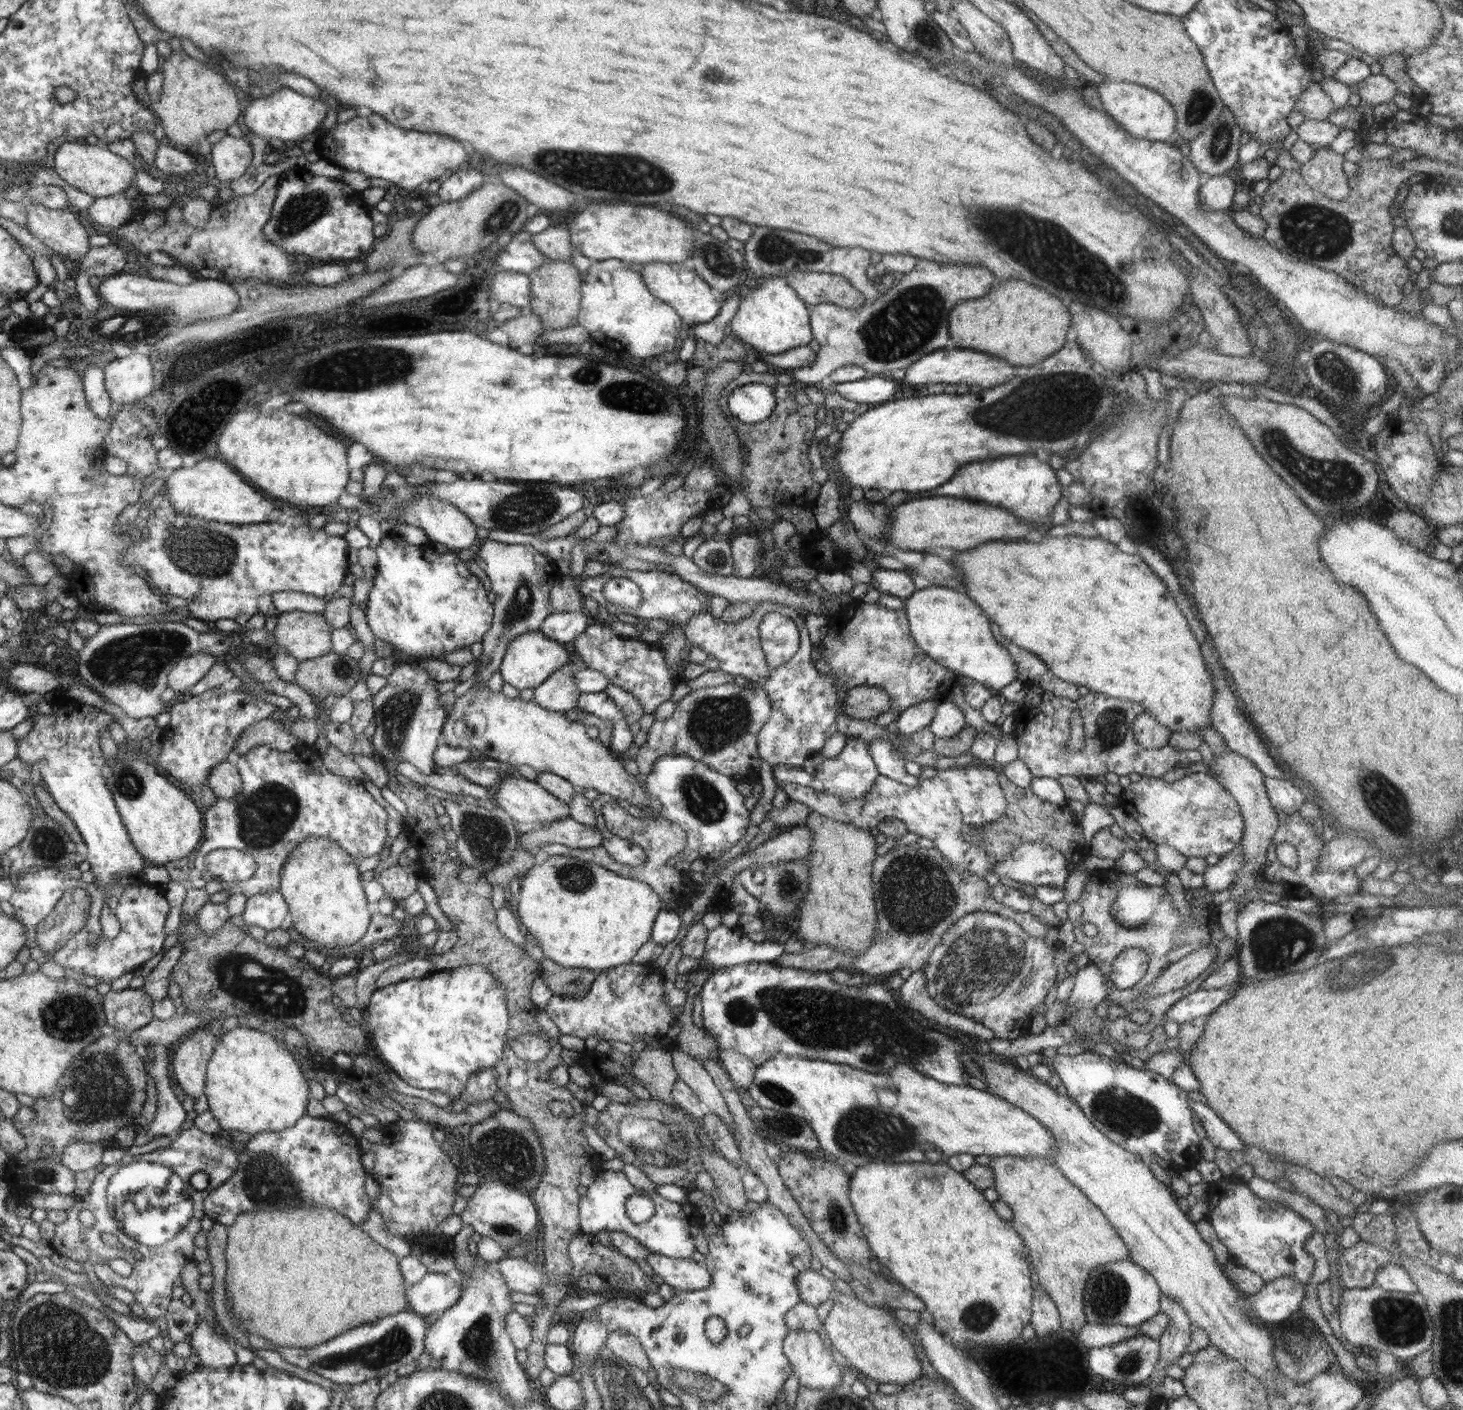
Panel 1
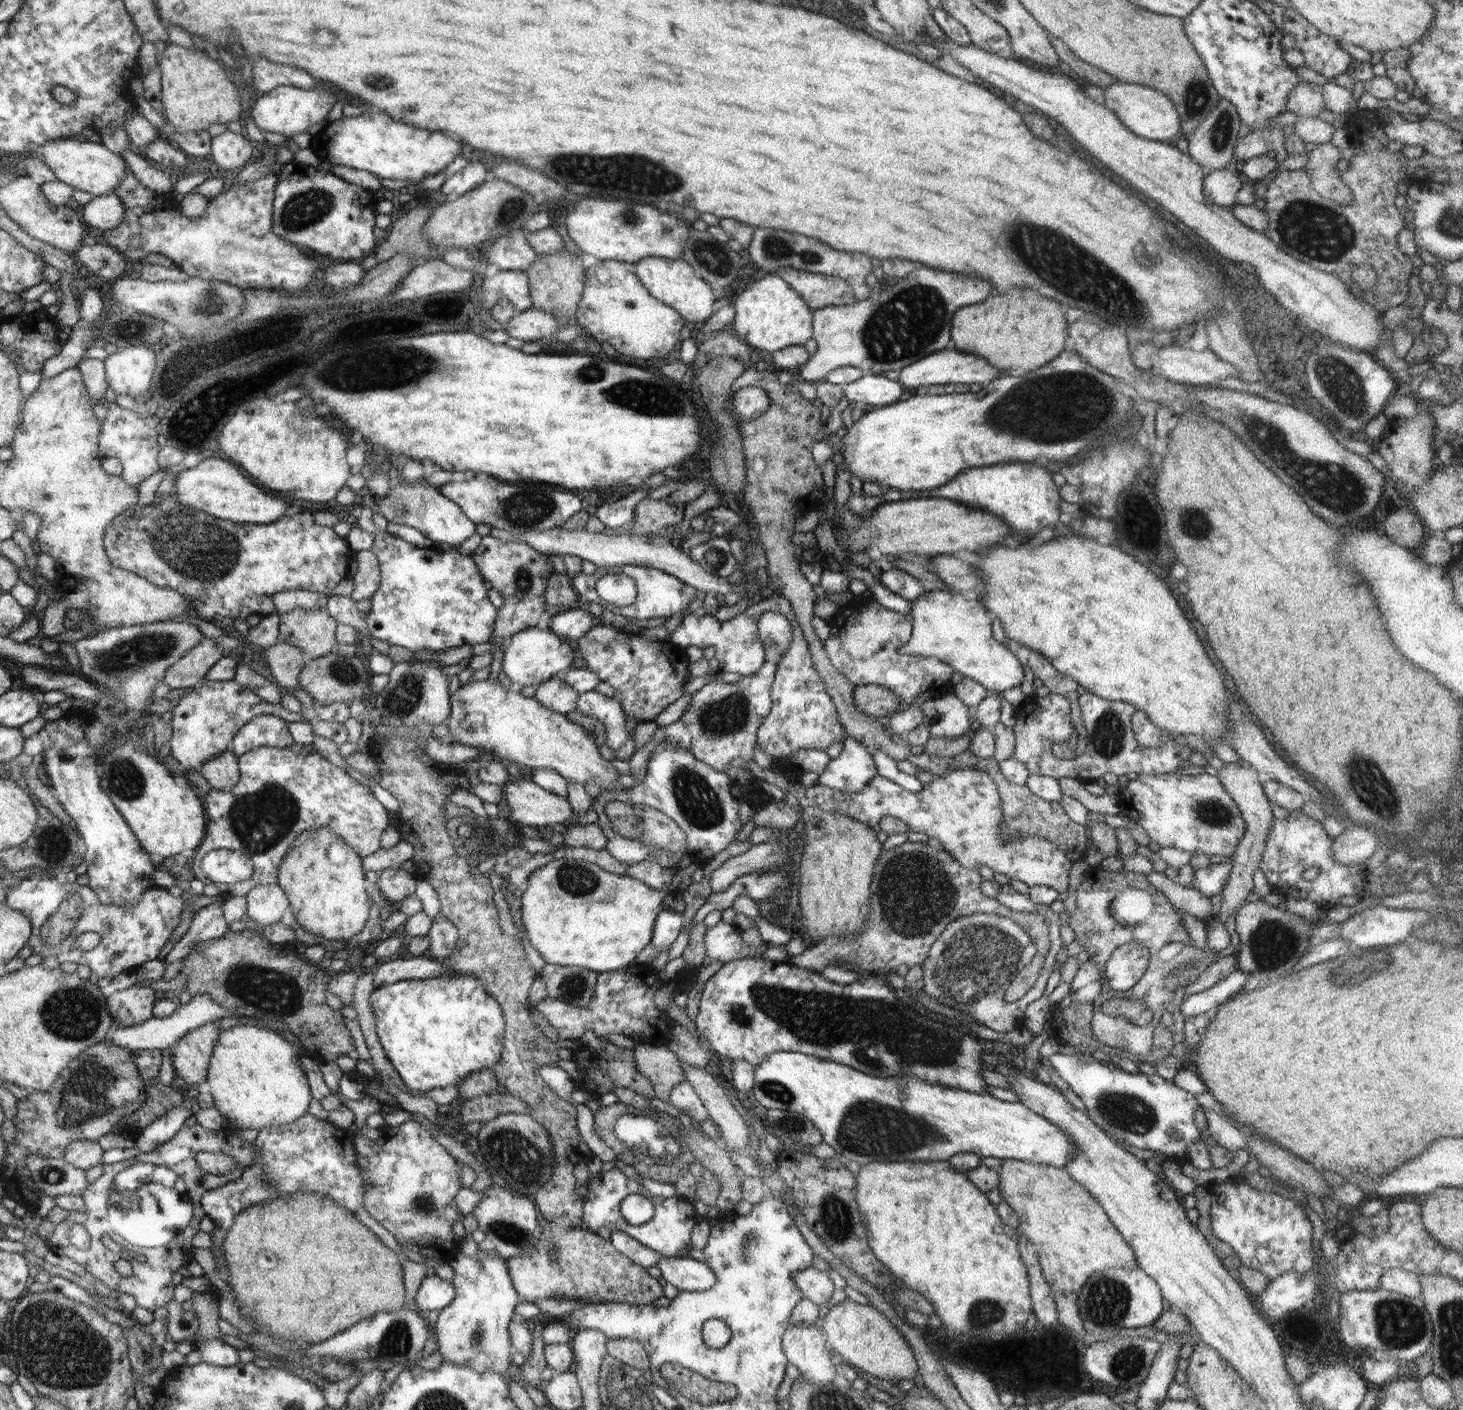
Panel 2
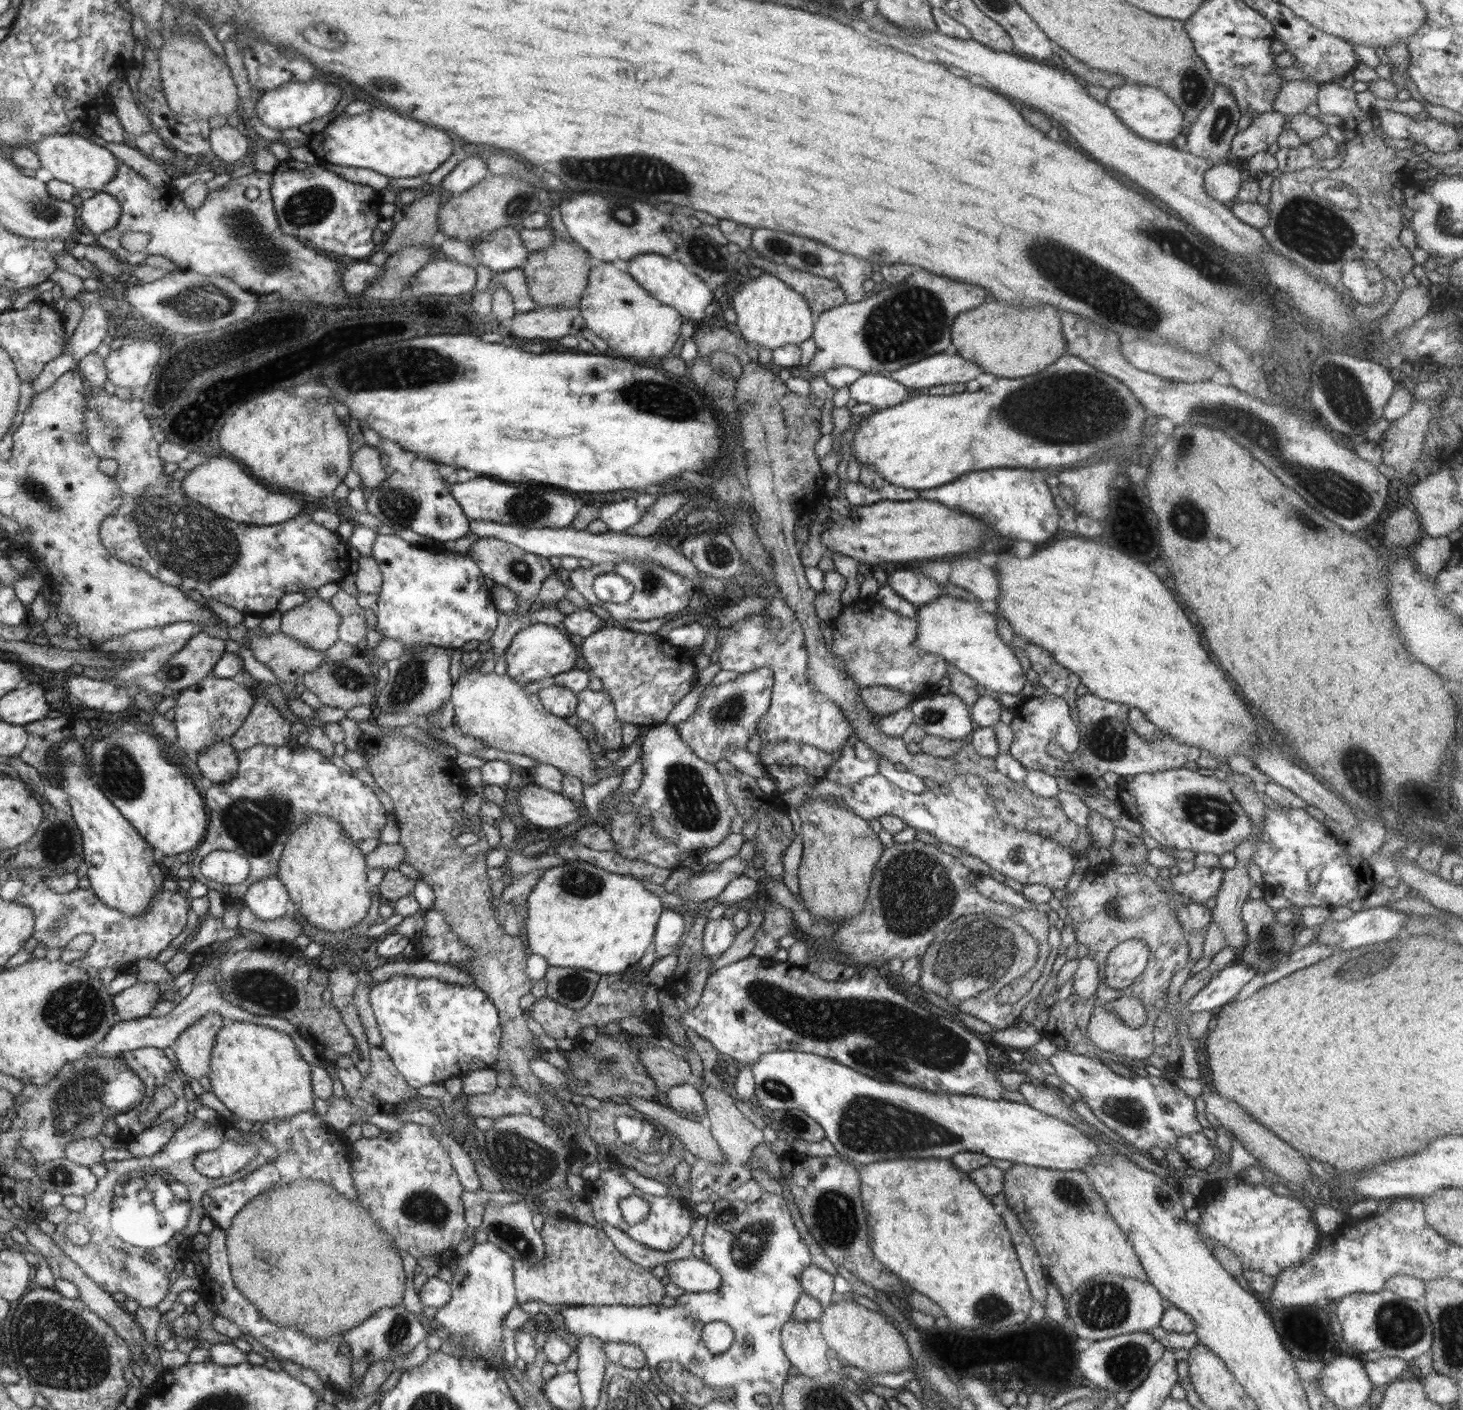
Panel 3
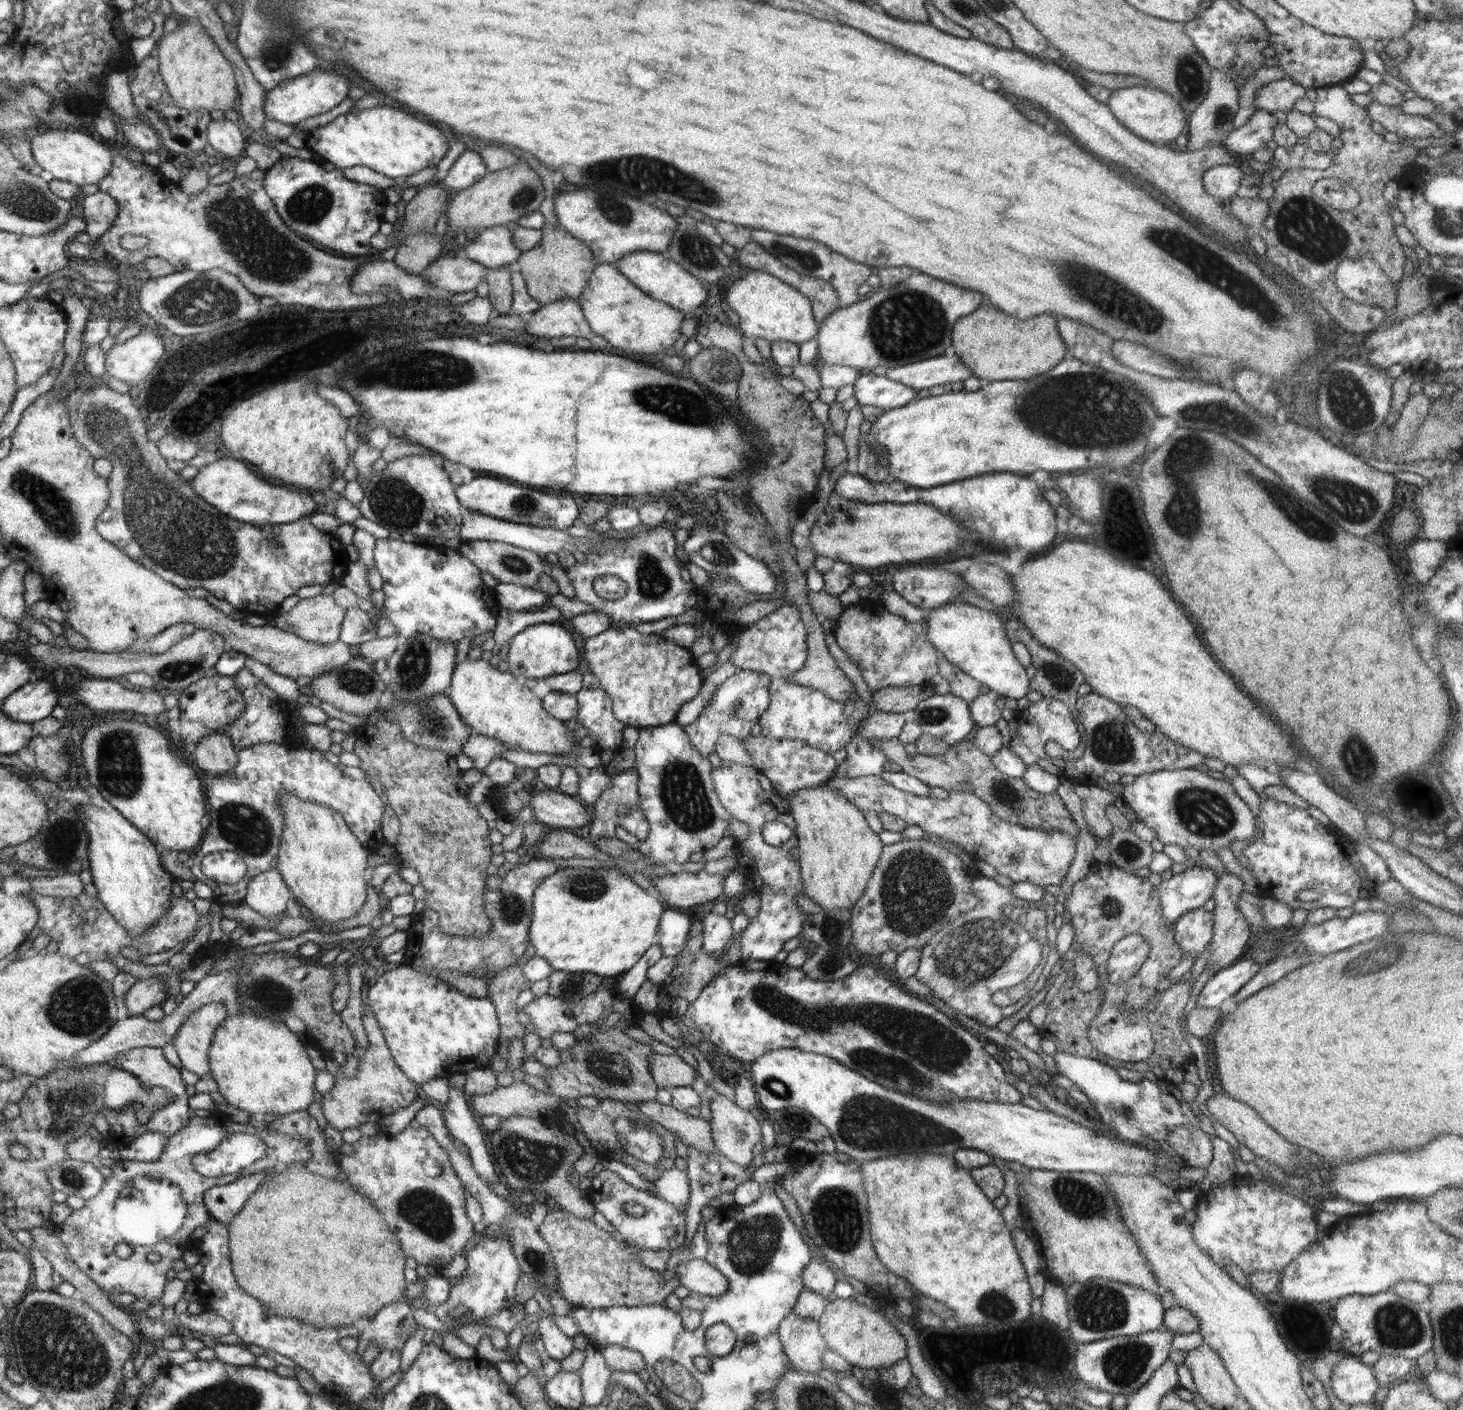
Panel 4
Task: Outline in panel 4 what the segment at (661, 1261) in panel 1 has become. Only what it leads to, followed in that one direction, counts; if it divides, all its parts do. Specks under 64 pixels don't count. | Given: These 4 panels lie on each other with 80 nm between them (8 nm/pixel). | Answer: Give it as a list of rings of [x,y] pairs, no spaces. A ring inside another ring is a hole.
[[[693,1258],[687,1262],[680,1261],[673,1272],[676,1274],[679,1286],[685,1286],[692,1293],[707,1295],[710,1300],[728,1290],[728,1279],[709,1262],[706,1262],[706,1259]]]

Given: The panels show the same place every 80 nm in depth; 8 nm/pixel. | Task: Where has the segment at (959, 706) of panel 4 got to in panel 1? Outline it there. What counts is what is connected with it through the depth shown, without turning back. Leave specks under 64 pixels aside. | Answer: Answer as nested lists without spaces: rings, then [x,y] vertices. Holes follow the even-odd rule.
[[[948,695],[937,704],[936,715],[932,718],[929,730],[938,738],[952,738],[966,727],[965,716]]]

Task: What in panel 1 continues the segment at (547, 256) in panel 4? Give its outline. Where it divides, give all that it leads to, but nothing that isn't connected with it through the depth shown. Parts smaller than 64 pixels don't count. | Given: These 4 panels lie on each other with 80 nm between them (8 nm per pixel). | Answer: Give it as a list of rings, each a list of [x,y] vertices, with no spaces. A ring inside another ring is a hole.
[[[549,259],[546,264],[534,270],[529,274],[531,288],[531,303],[528,309],[531,312],[538,313],[543,319],[543,327],[545,330],[556,330],[558,328],[571,327],[579,322],[578,310],[582,308],[582,276],[580,271],[574,267],[570,260],[554,260]]]

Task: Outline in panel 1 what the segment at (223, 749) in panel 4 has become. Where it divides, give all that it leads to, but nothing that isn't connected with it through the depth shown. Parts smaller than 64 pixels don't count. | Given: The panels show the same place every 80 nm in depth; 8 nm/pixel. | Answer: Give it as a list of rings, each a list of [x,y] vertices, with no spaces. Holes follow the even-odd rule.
[[[227,757],[227,760],[214,766],[208,776],[207,784],[217,798],[224,800],[237,798],[243,791],[243,779],[240,776],[235,757]]]

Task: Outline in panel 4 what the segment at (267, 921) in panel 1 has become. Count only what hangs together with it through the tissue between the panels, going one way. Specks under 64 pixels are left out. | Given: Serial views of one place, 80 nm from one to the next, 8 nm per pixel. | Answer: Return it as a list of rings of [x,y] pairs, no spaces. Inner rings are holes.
[[[277,869],[255,876],[247,883],[247,894],[242,899],[252,910],[270,918],[282,913],[293,892]]]

